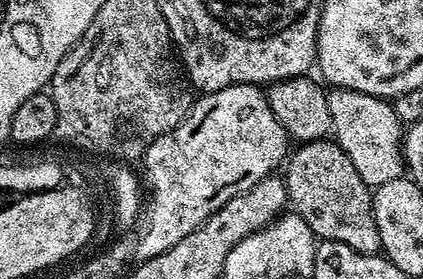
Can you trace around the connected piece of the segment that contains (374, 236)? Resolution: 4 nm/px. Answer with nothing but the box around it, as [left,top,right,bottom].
[285,139,383,254]

